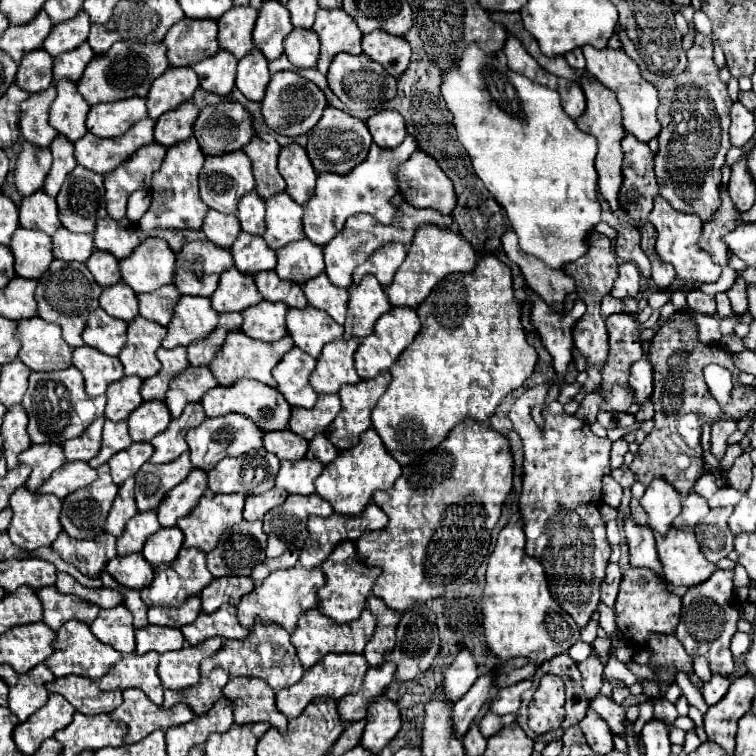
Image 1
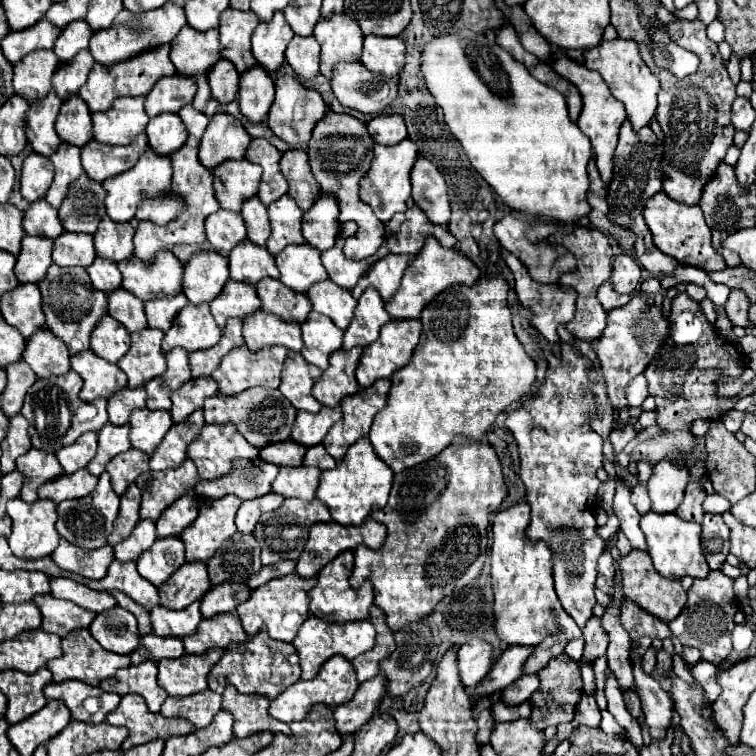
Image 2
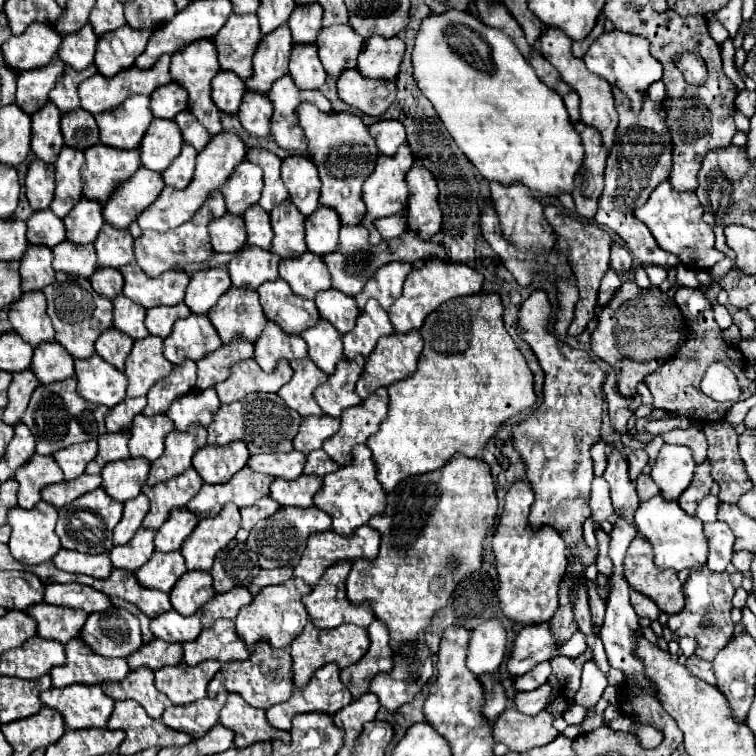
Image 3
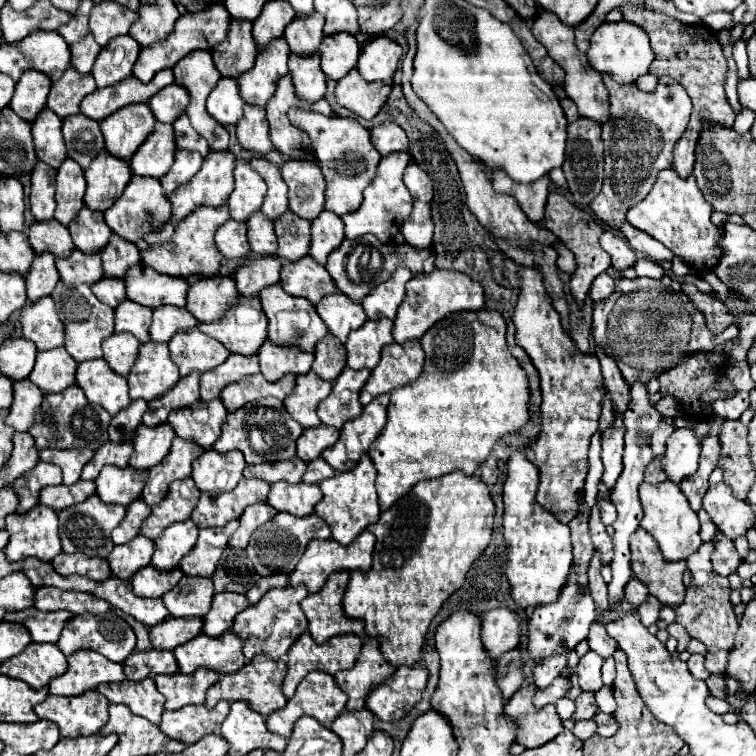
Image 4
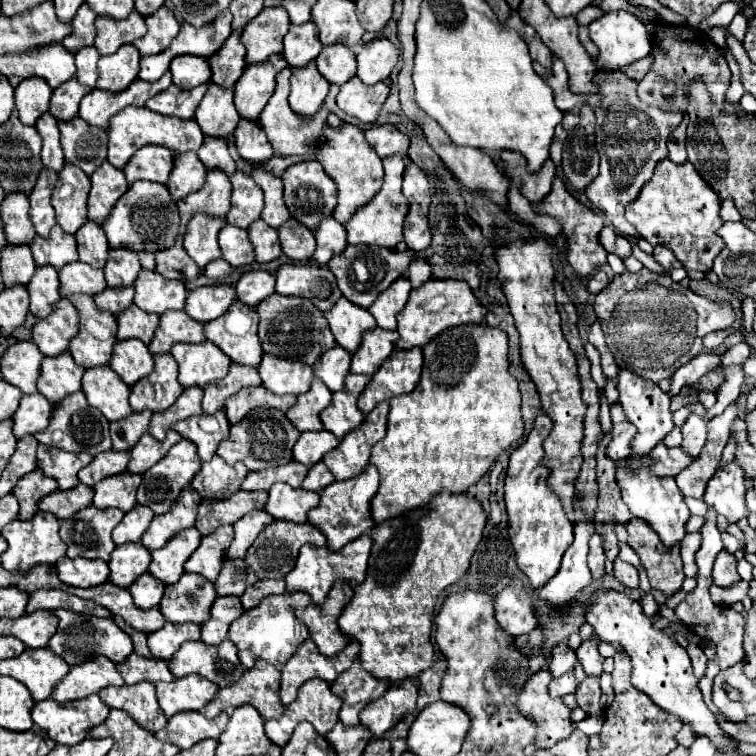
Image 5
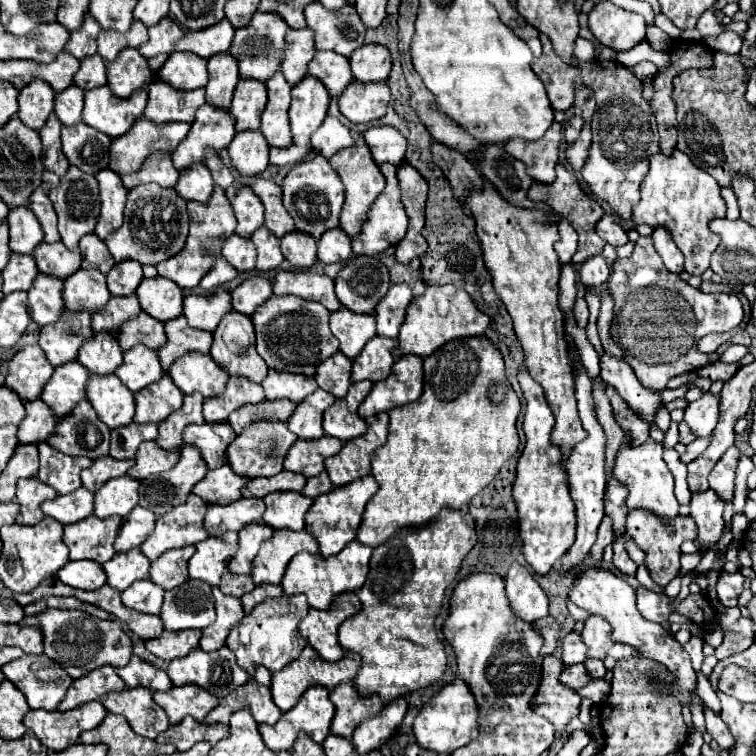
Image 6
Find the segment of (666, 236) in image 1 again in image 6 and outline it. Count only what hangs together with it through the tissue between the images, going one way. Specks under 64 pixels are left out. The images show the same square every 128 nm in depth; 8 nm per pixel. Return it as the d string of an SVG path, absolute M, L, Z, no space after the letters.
M674 150L672 156L650 156L650 170L640 186L640 202L632 208L634 224L648 224L650 228L668 228L672 240L684 254L684 270L702 276L710 268L710 256L720 244L720 236L712 234L708 222L726 216L726 202L720 196L720 186L708 172L696 168L684 152Z

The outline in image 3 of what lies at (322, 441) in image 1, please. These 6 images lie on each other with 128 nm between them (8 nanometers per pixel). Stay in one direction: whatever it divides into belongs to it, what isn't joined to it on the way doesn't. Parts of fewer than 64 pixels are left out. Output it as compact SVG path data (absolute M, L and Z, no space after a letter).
M316 450L312 454L308 454L306 460L306 468L304 474L314 474L314 476L326 476L330 472L336 472L340 466L324 452L324 450Z

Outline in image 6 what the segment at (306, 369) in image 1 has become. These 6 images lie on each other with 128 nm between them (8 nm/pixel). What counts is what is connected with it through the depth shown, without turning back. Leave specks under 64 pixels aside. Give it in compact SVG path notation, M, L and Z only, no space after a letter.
M318 388L316 392L312 392L312 396L304 398L294 414L288 420L288 430L294 432L298 438L302 440L316 440L320 436L324 436L322 430L322 412L334 404L334 396L330 392L324 392L322 388Z

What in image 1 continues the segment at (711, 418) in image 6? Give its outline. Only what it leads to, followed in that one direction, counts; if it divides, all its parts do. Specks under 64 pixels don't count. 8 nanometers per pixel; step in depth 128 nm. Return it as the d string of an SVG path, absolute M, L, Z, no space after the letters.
M654 480L650 486L648 486L648 490L646 490L646 494L644 494L644 498L642 498L642 508L644 508L644 512L648 514L648 526L652 528L652 530L656 530L658 534L668 534L668 530L672 528L672 520L680 514L680 494L676 494L676 490L668 484L668 482L664 482L664 480Z

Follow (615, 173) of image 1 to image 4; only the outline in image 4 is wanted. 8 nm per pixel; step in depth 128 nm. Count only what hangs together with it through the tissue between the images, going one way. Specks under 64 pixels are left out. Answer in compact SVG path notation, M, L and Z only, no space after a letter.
M542 12L532 22L532 34L534 34L536 40L540 40L540 44L544 44L544 48L548 50L548 56L552 56L552 60L556 60L556 64L566 72L564 90L578 104L580 116L590 118L598 124L604 124L604 120L608 120L608 116L610 116L610 112L608 112L608 108L610 108L608 90L602 82L600 72L594 72L588 66L586 54L578 52L578 48L574 44L574 28L568 28L566 24L560 24L560 20L556 20L556 16L552 16L550 12Z

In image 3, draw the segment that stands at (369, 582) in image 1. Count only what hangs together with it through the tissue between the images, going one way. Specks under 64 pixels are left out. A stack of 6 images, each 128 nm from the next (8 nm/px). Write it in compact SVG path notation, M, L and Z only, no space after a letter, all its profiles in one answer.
M342 560L340 564L332 564L332 568L328 568L324 572L324 576L320 578L320 584L316 584L312 588L312 592L304 596L304 606L316 628L336 628L344 622L352 622L356 626L368 628L368 624L374 620L372 608L368 608L368 604L352 604L346 598L346 578L348 578L350 566L352 566L352 562L348 562L348 560Z

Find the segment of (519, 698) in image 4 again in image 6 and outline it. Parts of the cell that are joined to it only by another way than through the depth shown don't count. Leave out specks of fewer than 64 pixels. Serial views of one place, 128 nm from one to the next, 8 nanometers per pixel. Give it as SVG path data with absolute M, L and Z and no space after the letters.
M550 654L542 660L540 688L536 690L536 700L532 700L532 708L536 708L540 716L544 716L554 724L556 728L554 742L564 744L568 740L566 726L574 716L578 716L578 706L582 698L574 690L558 682L558 676L562 670L564 670L564 664L560 662L558 656Z

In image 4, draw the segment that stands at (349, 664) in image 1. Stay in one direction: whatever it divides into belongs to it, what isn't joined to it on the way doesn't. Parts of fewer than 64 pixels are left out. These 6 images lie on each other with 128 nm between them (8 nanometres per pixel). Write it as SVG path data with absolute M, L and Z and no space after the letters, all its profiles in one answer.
M310 672L310 674L300 682L296 694L288 700L288 704L286 704L284 708L272 712L272 714L266 718L266 726L268 726L270 732L280 734L280 736L284 736L284 738L290 738L290 732L292 732L294 722L296 722L298 718L302 718L302 716L312 716L312 718L316 718L320 724L328 726L328 724L332 724L332 720L336 720L336 718L342 714L342 710L344 710L344 706L346 706L346 700L348 700L348 696L338 688L338 684L334 682L334 676L332 676L332 674L326 674L326 672Z

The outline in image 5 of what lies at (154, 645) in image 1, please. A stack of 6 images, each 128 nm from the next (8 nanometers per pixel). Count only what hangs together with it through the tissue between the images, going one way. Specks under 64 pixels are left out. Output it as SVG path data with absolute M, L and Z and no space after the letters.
M138 654L128 656L128 660L118 666L118 672L122 674L126 684L136 684L136 682L172 682L172 672L168 668L166 660L152 660L152 658L142 658Z

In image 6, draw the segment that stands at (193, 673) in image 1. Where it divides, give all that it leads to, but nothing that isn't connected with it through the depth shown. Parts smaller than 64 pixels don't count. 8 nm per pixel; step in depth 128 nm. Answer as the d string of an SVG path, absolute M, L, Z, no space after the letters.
M186 684L184 688L172 686L168 692L156 692L154 702L168 714L170 724L178 724L184 716L204 720L204 716L218 706L218 698L196 684Z

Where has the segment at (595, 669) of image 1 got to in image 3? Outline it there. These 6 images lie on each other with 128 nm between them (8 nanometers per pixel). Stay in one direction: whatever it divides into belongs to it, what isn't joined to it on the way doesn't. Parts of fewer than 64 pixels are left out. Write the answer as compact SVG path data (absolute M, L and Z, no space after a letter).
M588 582L590 588L590 610L592 610L592 622L594 622L594 630L600 630L600 624L604 620L604 600L598 596L598 590Z

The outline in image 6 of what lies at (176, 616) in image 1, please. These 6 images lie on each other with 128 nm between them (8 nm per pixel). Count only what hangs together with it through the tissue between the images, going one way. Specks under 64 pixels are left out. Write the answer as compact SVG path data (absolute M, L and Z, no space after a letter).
M164 630L164 634L160 638L146 640L146 648L154 656L170 662L170 660L182 658L190 650L194 650L200 642L200 636L202 636L202 632L192 632L192 630L188 630L188 632L168 632L168 630Z

